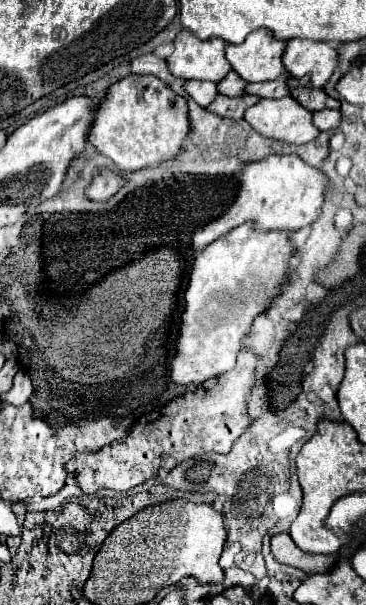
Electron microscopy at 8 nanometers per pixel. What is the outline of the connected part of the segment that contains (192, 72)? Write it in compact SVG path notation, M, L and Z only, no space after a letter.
M182 29L174 39L174 53L166 59L168 69L186 81L206 79L218 83L232 71L224 49L226 41L218 37L210 41L198 41L192 33Z

